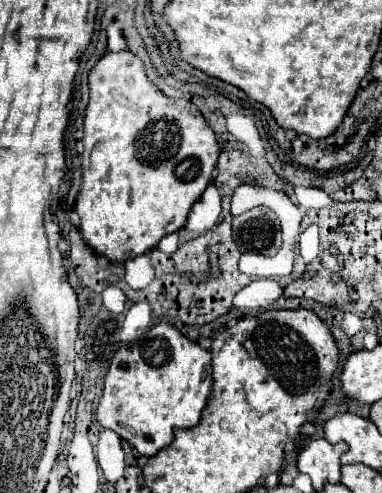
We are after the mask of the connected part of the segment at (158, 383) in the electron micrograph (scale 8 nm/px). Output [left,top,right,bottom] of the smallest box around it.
[97,322,211,456]

